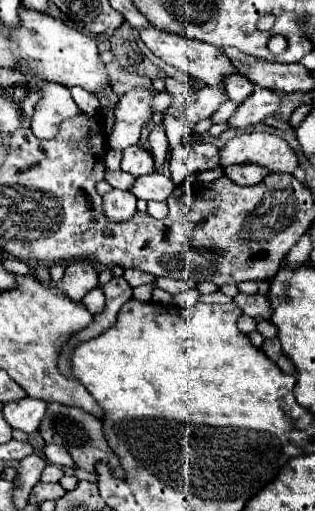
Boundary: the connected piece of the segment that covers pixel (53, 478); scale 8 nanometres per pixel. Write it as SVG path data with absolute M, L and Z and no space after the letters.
M46 463L44 471L42 471L40 481L50 481L50 483L56 483L56 481L60 481L60 477L62 477L62 475L64 475L64 473L62 473L62 469L60 469L60 467L56 467L56 465L52 465L52 463Z

